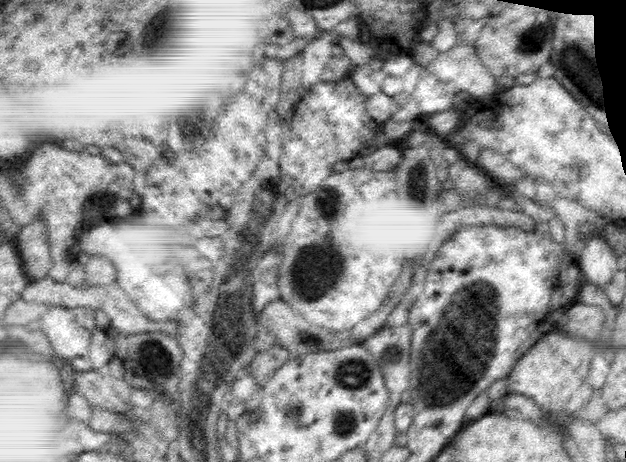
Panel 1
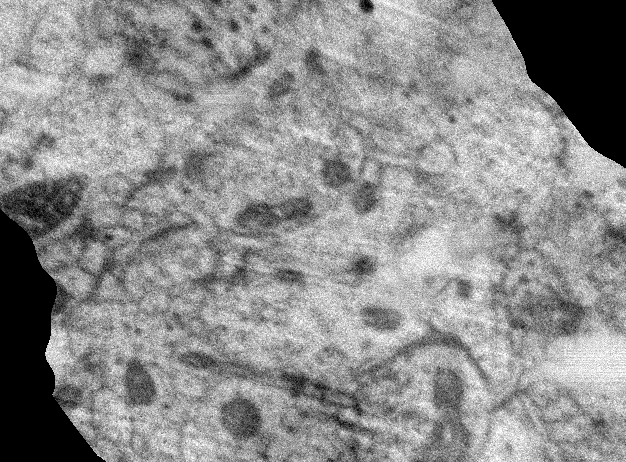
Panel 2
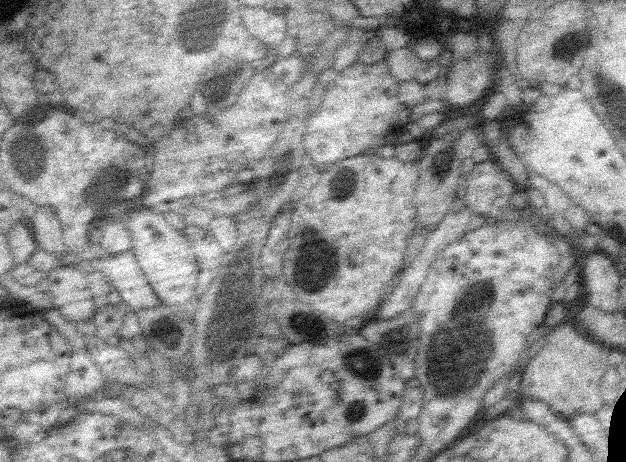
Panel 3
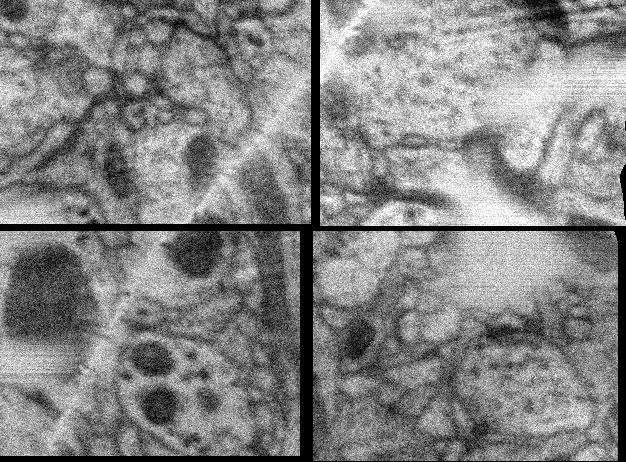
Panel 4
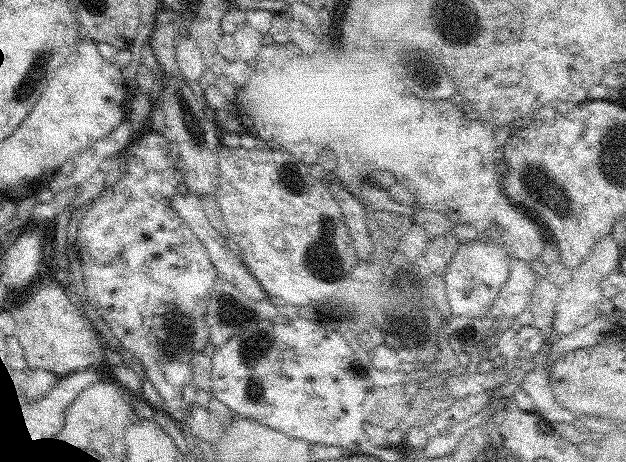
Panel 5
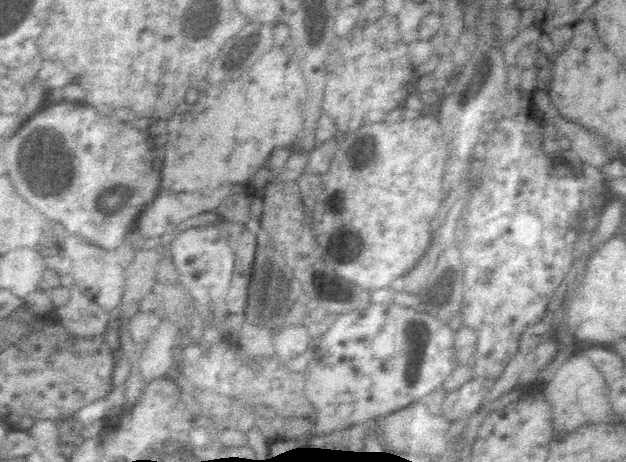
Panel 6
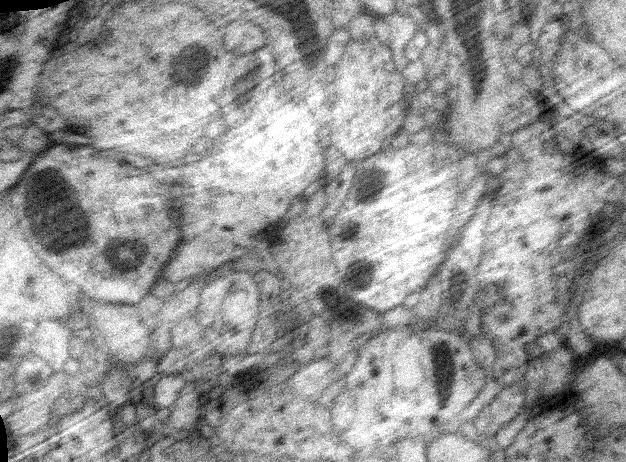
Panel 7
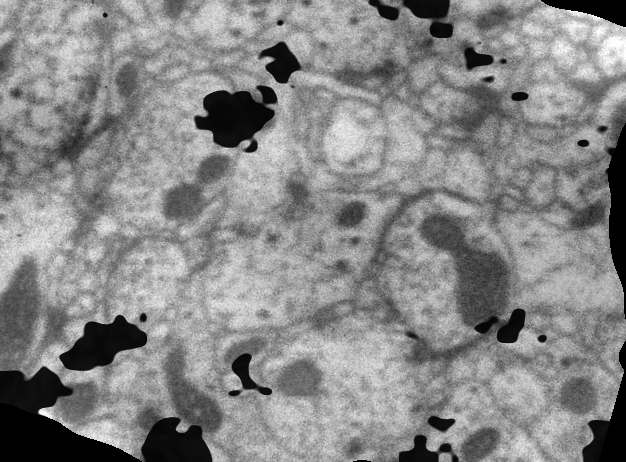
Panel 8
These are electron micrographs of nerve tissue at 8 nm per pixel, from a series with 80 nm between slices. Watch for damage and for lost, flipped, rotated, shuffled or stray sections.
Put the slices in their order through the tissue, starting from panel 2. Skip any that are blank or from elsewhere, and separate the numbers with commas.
2, 8, 7, 6, 5, 3, 1, 4

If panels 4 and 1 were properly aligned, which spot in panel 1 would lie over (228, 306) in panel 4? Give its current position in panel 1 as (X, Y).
(281, 322)

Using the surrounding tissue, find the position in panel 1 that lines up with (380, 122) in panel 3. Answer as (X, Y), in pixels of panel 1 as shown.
(353, 137)

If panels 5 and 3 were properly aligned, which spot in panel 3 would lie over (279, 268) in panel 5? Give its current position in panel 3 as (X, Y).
(359, 286)

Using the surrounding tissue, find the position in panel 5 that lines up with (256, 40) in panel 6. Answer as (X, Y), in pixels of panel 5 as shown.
(396, 53)

